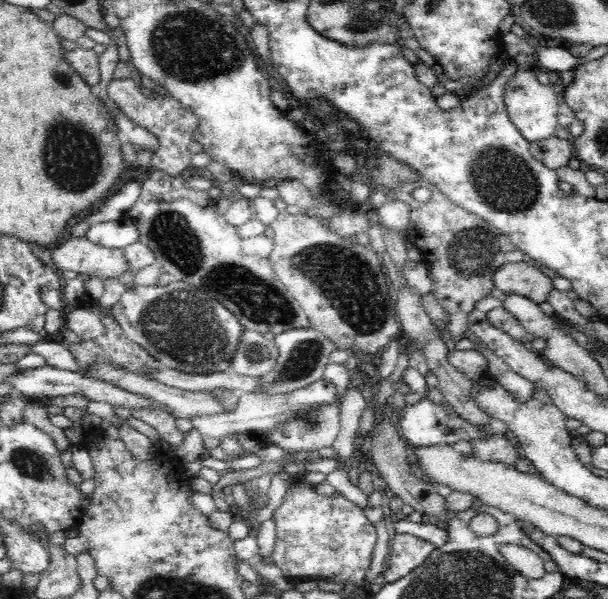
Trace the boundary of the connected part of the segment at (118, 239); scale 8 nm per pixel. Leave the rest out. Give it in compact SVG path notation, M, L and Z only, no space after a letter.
M116 220L98 223L87 228L85 236L92 242L108 249L124 249L128 244L138 242L138 230L131 220Z

